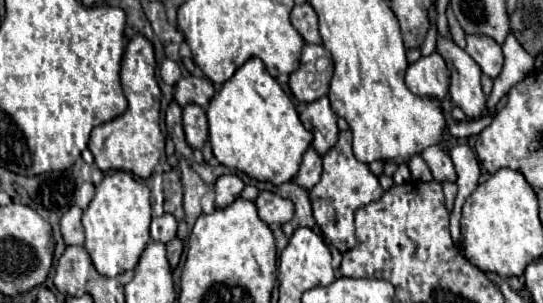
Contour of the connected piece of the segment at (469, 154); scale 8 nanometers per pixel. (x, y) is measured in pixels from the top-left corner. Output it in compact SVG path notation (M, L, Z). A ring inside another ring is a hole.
M455 144L449 148L449 156L455 164L455 172L457 172L457 198L451 210L451 236L459 248L459 218L461 218L461 208L465 204L465 198L475 190L477 180L479 180L479 160L475 156L475 152L467 146L467 144Z

